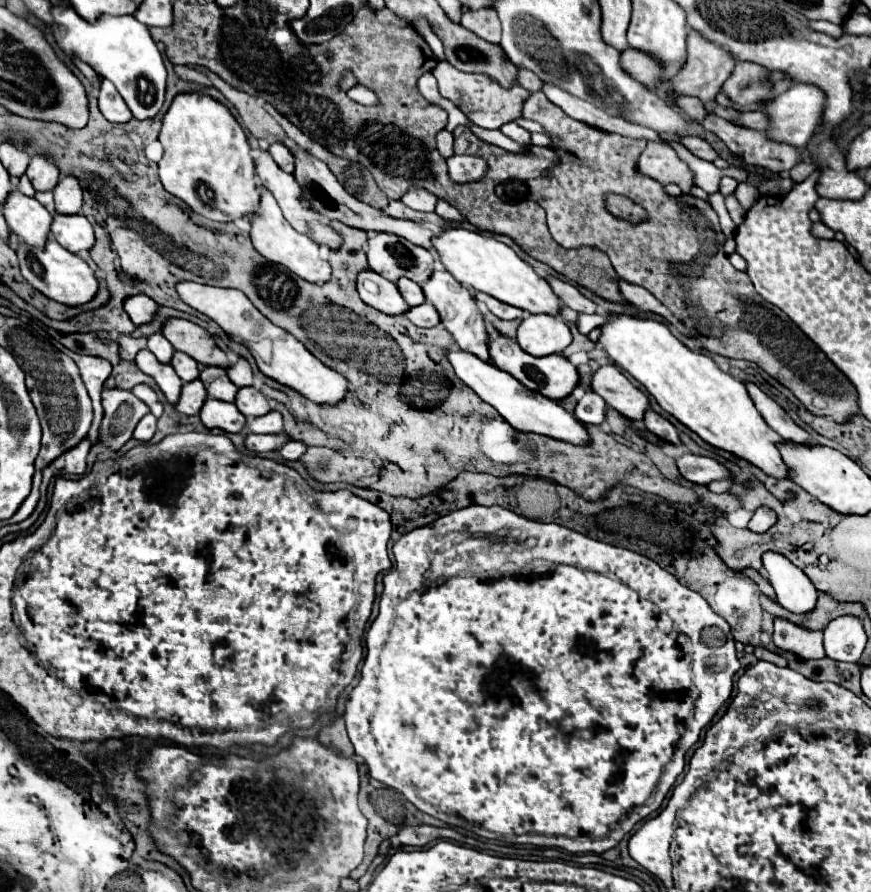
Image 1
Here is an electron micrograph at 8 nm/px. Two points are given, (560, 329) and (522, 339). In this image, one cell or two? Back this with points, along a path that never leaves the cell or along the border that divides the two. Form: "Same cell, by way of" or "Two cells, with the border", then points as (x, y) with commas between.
Same cell, by way of (541, 330)

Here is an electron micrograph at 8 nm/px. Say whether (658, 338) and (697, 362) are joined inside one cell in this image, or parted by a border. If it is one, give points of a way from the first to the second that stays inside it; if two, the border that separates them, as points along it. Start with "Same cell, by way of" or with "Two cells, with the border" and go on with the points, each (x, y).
Same cell, by way of (678, 353)

